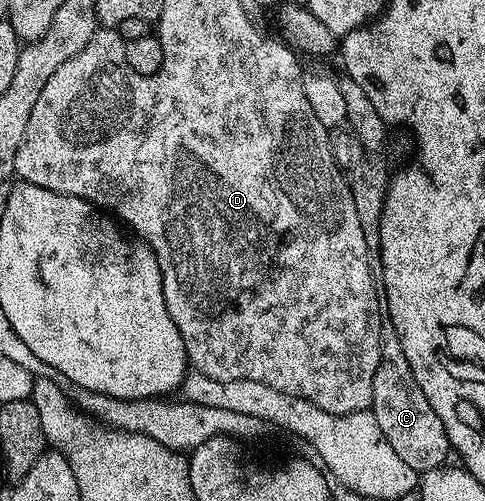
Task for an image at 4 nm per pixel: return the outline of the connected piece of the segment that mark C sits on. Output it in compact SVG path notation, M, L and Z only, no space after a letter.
M388 321L381 325L381 352L379 369L375 369L371 410L391 449L395 449L395 453L399 453L399 457L407 461L411 469L424 473L442 466L448 460L445 458L451 455L451 448L447 429L443 429L443 421L435 417L435 409L431 409L427 397L423 397L423 389L419 389L419 381L415 381L415 373L411 373L411 365L407 365L403 345Z

